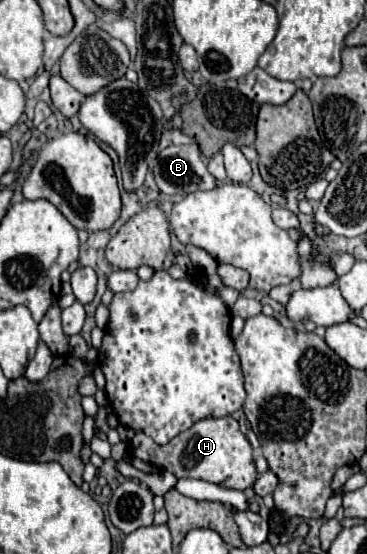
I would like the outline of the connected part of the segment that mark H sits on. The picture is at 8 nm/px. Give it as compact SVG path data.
M232 416L198 420L164 446L154 444L154 440L150 440L144 432L136 432L130 442L130 454L152 466L172 472L176 478L200 478L222 488L234 488L242 492L252 488L254 480L258 478L252 446Z

